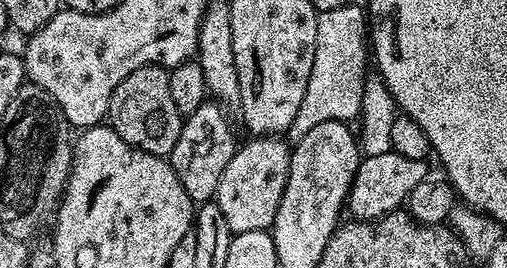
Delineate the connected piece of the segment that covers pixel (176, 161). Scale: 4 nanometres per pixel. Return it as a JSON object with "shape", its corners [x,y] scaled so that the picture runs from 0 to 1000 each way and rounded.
{"shape":[[[422,373],[400,381],[396,403],[363,437],[361,474],[349,507],[349,537],[341,537],[341,567],[333,578],[349,672],[357,672],[357,694],[365,701],[365,716],[373,716],[377,750],[387,761],[422,743],[436,649],[467,556],[464,500],[456,489],[448,440],[450,414],[430,381]]]}

